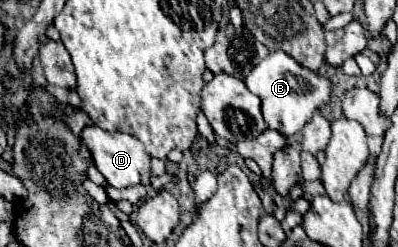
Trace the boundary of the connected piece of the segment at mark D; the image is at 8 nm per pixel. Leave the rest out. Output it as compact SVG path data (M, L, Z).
M96 124L86 126L80 132L82 144L90 150L90 156L94 160L94 166L98 168L98 172L106 178L106 182L118 190L122 188L130 188L136 184L146 184L150 186L150 156L146 154L142 142L130 134L124 132L106 132Z

